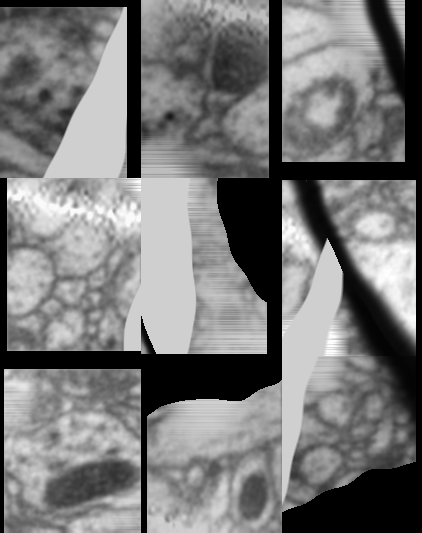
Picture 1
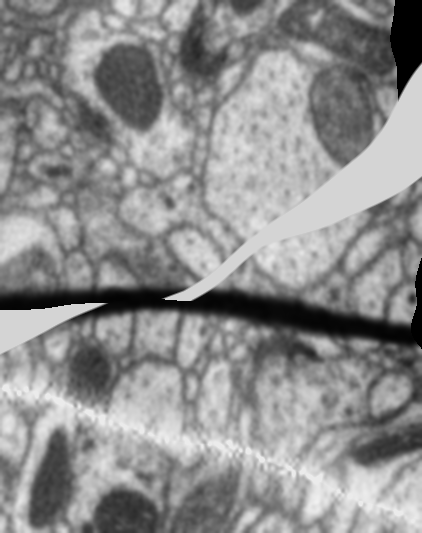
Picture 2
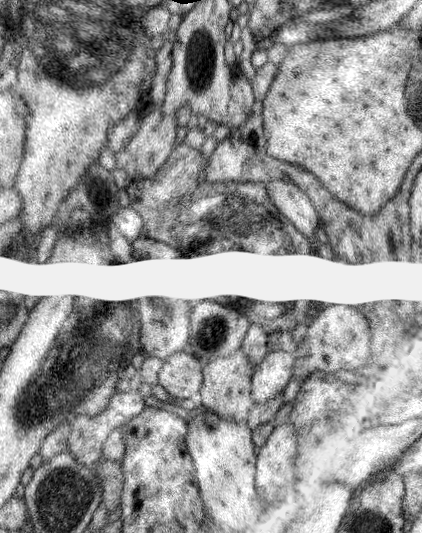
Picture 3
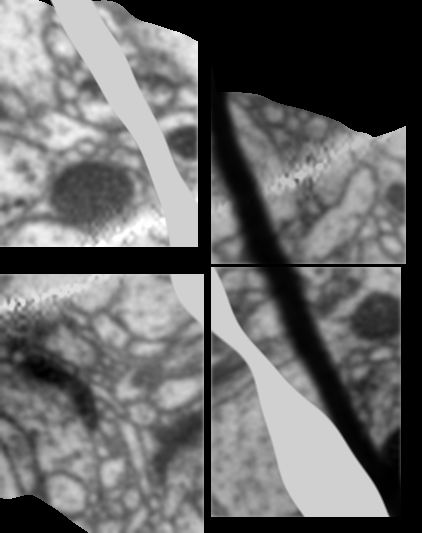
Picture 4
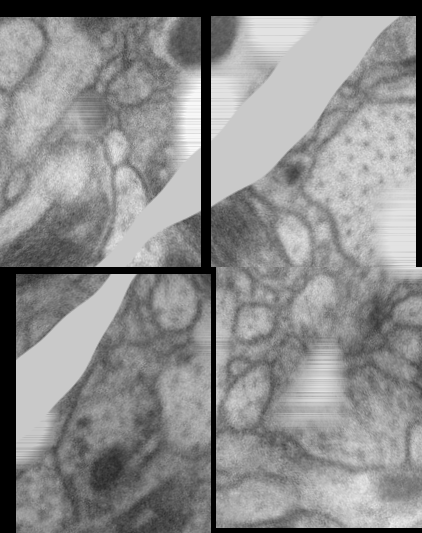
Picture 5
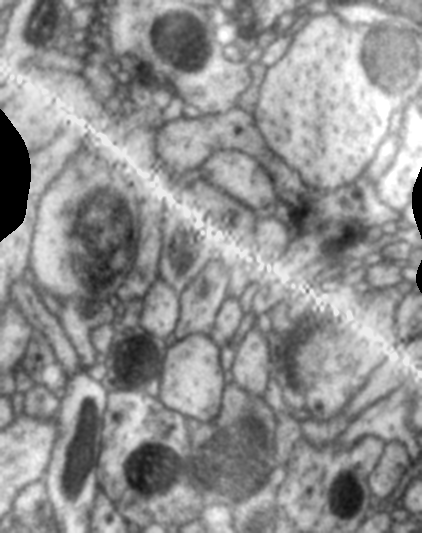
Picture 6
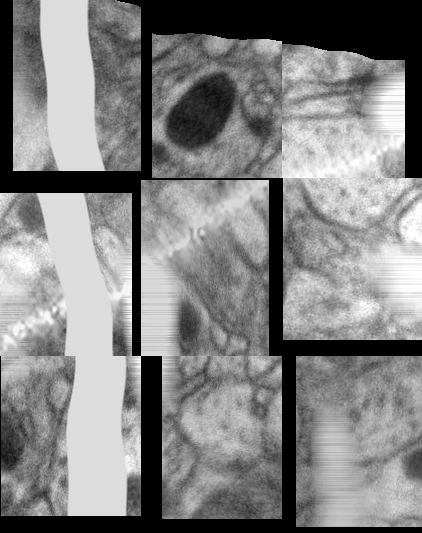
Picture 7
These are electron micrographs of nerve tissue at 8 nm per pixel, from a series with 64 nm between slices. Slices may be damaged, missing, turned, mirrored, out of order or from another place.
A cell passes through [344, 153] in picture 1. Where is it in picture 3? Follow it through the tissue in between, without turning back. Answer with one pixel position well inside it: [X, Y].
[165, 306]

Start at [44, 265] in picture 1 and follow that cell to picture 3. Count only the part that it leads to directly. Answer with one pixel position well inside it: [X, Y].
[222, 458]

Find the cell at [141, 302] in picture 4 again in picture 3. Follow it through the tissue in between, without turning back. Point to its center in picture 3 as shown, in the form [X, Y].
[227, 390]

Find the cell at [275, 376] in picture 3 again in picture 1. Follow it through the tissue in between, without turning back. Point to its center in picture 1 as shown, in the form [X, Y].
[69, 292]

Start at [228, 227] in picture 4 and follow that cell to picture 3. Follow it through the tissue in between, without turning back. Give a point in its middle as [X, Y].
[180, 378]

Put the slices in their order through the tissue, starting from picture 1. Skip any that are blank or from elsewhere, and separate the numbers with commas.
1, 4, 6, 2, 7, 5, 3

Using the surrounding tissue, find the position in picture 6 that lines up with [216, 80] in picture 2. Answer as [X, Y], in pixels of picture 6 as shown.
[274, 41]

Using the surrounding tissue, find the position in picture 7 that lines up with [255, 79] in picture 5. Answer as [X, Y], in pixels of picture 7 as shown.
[251, 143]

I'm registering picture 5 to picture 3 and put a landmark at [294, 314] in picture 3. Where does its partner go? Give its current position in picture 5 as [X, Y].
[284, 277]

